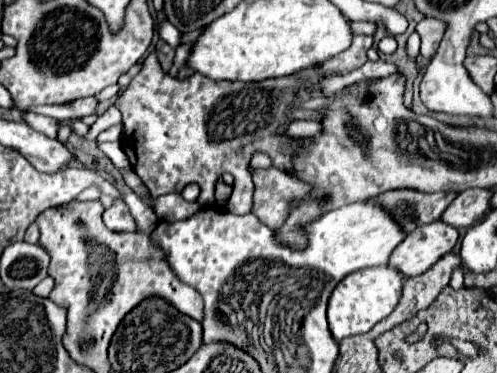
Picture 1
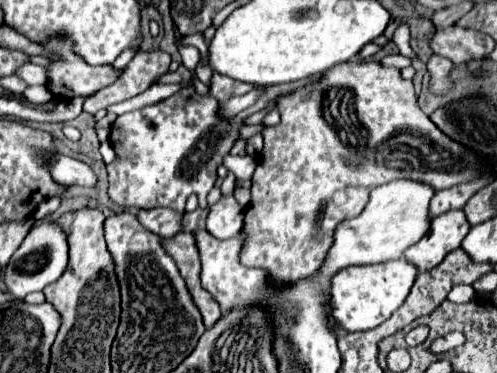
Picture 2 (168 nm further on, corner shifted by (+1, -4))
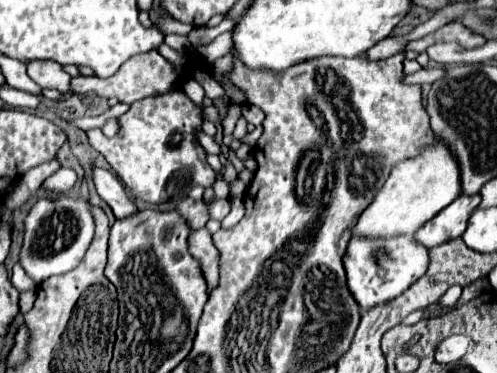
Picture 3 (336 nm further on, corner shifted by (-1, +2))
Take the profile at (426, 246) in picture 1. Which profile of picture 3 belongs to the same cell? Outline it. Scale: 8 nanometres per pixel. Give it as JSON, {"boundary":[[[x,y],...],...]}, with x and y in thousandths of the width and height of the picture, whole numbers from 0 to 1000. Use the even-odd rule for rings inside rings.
{"boundary":[[[926,520],[901,558],[885,563],[869,590],[861,590],[837,622],[837,643],[845,654],[853,654],[857,665],[873,665],[889,649],[930,633],[942,611],[942,590],[946,590],[950,568],[962,558],[962,547],[966,547],[962,520],[950,520],[950,525]]]}

